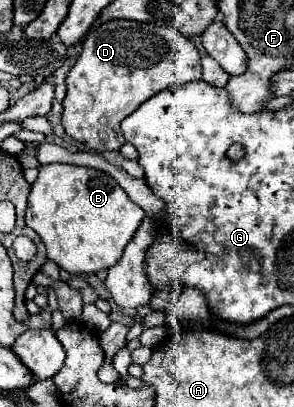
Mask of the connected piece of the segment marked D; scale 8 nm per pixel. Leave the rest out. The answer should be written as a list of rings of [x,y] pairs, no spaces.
[[[108,20],[100,24],[98,28],[92,28],[84,42],[82,42],[82,54],[78,56],[76,64],[66,76],[66,98],[62,102],[62,126],[66,132],[84,142],[88,148],[96,152],[104,150],[118,150],[124,144],[124,136],[120,132],[120,122],[130,116],[142,102],[152,98],[164,88],[180,86],[188,82],[202,80],[202,66],[200,66],[200,54],[194,46],[194,42],[186,36],[182,36],[176,28],[154,30],[150,24],[140,24],[136,20]]]

